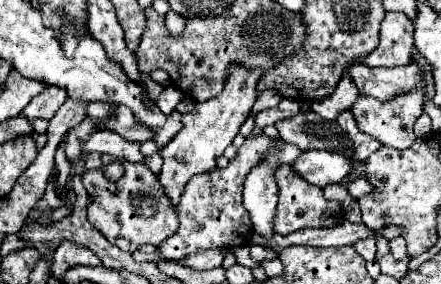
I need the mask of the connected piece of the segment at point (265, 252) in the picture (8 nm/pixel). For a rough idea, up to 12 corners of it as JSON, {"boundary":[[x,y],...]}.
{"boundary":[[250,245],[256,261],[274,259],[278,253],[260,245]]}

